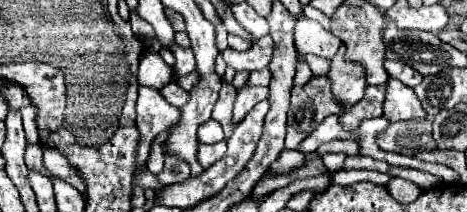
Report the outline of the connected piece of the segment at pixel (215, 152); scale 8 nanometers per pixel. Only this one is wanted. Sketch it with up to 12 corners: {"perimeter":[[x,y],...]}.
{"perimeter":[[226,141],[216,145],[200,145],[198,161],[210,167],[224,157]]}

